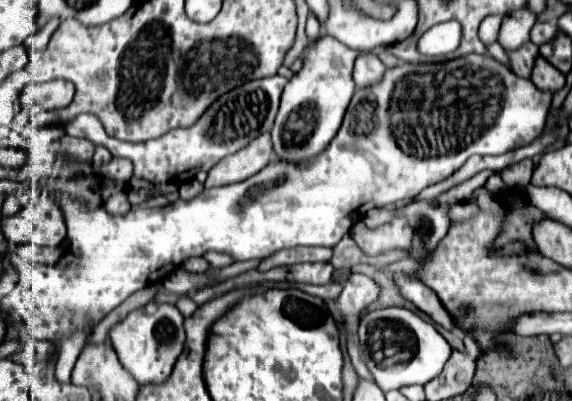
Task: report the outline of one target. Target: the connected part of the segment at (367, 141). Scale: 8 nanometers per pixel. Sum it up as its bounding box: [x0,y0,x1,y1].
[17,56,551,384]

